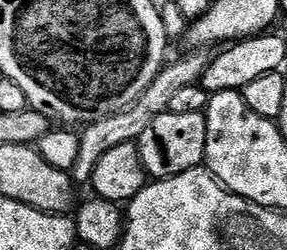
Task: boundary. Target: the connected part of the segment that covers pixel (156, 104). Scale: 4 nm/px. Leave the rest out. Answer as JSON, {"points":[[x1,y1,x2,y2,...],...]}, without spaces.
{"points":[[194,48,189,52,191,54,186,54,183,58,176,59,175,62,174,59,167,61,156,80,133,104,116,114,110,114,107,118,101,118,99,122,91,122,89,126,81,131,80,157,77,158,72,171,75,183,89,183,96,164,100,164,100,159,111,148,117,148,119,144,128,144,129,142,137,143,138,137,144,132,144,128,148,128,148,124,152,124,152,120,156,120,156,116,165,114,169,110,172,104,172,96,176,96,176,92,181,92,183,88,197,86,201,83,204,72,210,67,211,55,202,48]]}

